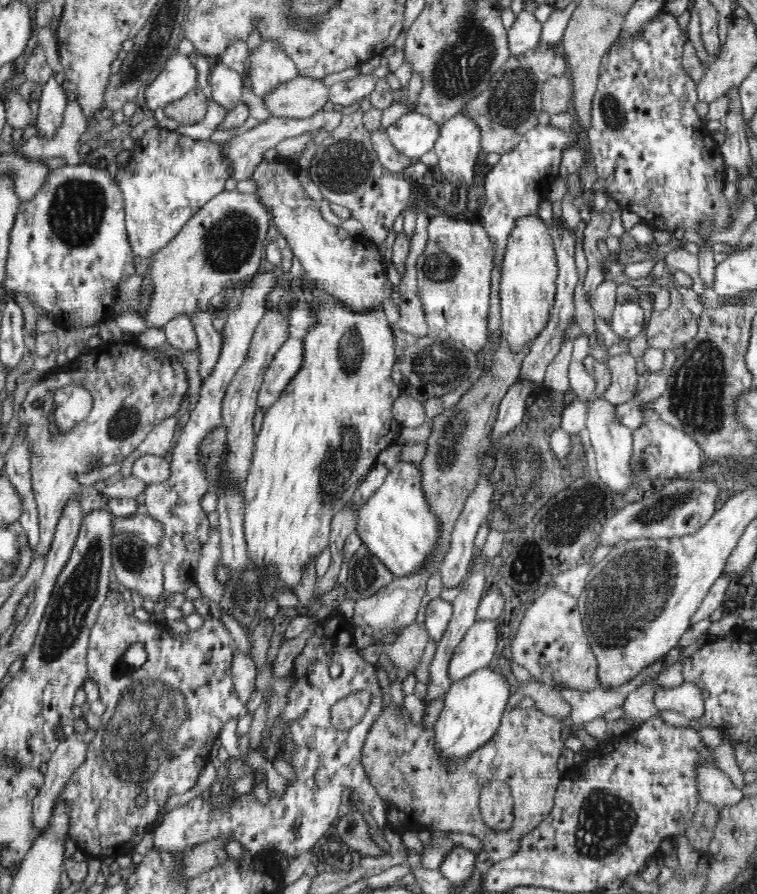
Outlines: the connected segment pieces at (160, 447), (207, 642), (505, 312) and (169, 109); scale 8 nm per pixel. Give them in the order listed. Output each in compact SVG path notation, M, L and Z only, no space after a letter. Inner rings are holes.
M174 416L165 418L154 426L148 436L140 443L140 446L122 462L122 466L120 466L122 475L130 477L133 463L145 454L168 457L174 448L181 424L182 421L177 421L177 417Z
M119 590L113 591L106 598L105 604L97 614L96 624L91 628L89 634L89 646L87 648L87 664L89 667L89 678L96 682L99 688L99 698L102 701L102 708L105 708L101 725L96 730L97 734L90 744L86 745L86 760L74 771L70 780L66 782L66 786L62 788L62 792L56 796L56 800L63 800L67 806L67 830L69 836L75 841L78 848L89 857L118 857L123 854L133 853L135 846L146 836L146 833L154 829L154 824L158 818L159 810L164 807L168 797L173 794L188 792L195 784L200 774L200 770L204 768L210 760L210 749L214 742L219 738L221 728L230 720L230 718L238 718L238 720L248 713L245 705L240 702L238 693L236 692L231 668L232 656L236 652L236 642L228 628L218 622L218 620L205 620L201 628L186 628L186 632L174 632L174 628L170 628L170 624L152 624L152 620L139 620L138 616L134 616L134 612L126 612L126 600L119 594ZM139 642L144 645L148 656L146 662L139 668L137 672L129 674L124 668L123 656L128 650L130 644Z
M527 214L515 218L507 236L506 255L500 266L499 297L501 306L501 336L512 352L522 350L536 340L546 328L554 304L558 268L551 234L539 216Z
M196 87L180 100L168 103L168 106L163 109L166 117L174 119L179 128L198 124L205 120L207 112L206 93Z

